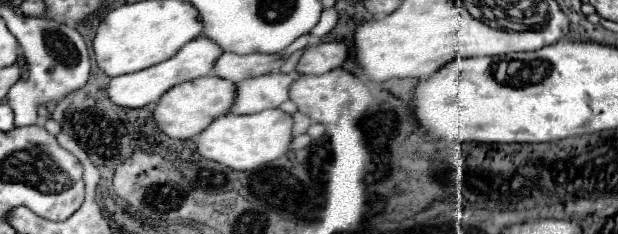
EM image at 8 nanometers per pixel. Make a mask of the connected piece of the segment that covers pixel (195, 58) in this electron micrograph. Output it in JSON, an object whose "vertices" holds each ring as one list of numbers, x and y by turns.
{"vertices":[[200,36,200,38,192,40,190,44,186,44,176,56,172,56,166,62,160,62,156,66,150,66,146,70,134,72,134,74,124,74,124,76,112,78,112,82,108,86,108,96,114,104,120,104,124,108,142,108,150,102,158,102,160,96,164,96,164,92,168,92,168,88,178,86,186,80,196,80,196,78,212,74,212,68,222,52,224,50,214,40]]}

